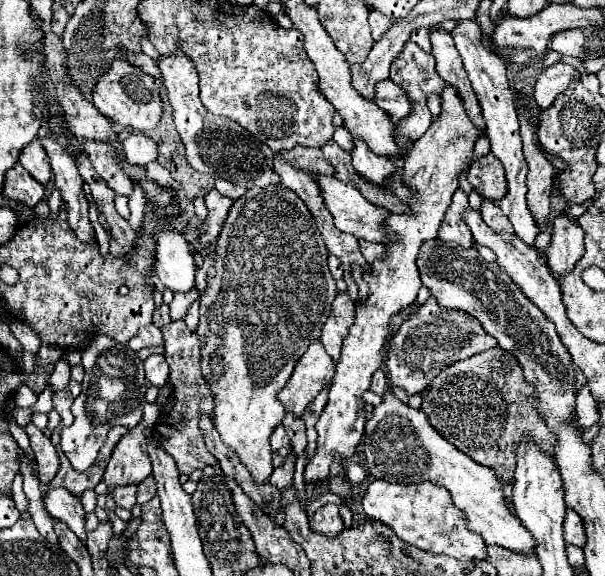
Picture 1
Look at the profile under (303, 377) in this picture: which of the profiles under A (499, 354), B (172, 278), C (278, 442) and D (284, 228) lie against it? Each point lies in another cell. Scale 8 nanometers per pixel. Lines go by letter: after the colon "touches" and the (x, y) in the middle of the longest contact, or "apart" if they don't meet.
A: apart
B: apart
C: apart
D: touches (292, 374)

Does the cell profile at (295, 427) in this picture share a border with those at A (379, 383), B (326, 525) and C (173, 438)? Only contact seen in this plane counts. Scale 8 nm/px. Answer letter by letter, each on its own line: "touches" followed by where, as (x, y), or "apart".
A: apart
B: apart
C: apart

